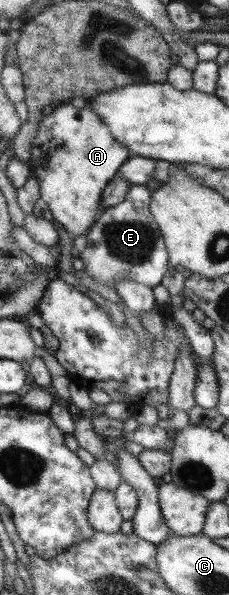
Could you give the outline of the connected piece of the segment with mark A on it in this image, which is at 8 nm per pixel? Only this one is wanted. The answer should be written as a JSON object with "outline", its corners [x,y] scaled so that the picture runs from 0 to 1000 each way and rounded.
{"outline":[[[306,171],[249,176],[231,180],[223,190],[175,197],[175,203],[157,207],[157,224],[131,234],[127,257],[122,276],[135,281],[140,296],[153,296],[166,304],[183,339],[210,346],[227,368],[245,370],[314,398],[376,397],[393,378],[437,360],[445,319],[502,296],[524,277],[568,264],[568,257],[489,232],[472,213],[437,203],[437,197],[402,183],[384,178],[336,182]]]}

